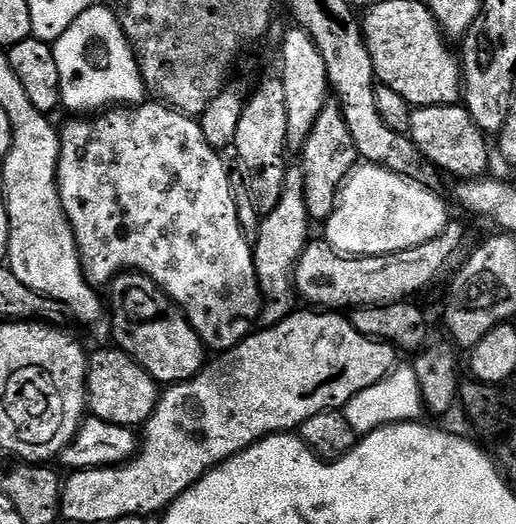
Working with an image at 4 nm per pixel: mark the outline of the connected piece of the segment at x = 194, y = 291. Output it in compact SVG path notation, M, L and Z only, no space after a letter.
M145 100L139 104L120 104L91 116L76 116L63 127L59 127L60 159L56 169L56 183L60 186L62 208L66 212L69 224L76 237L76 247L80 253L80 263L86 280L97 288L107 287L118 274L135 272L153 278L160 289L172 299L182 311L190 325L196 329L205 347L212 352L232 350L241 340L253 333L254 323L260 316L260 285L256 279L256 269L252 259L252 242L244 234L238 220L238 208L234 193L234 182L228 179L228 170L224 167L221 151L216 150L206 140L199 121L195 117L182 114L172 107L155 100Z

